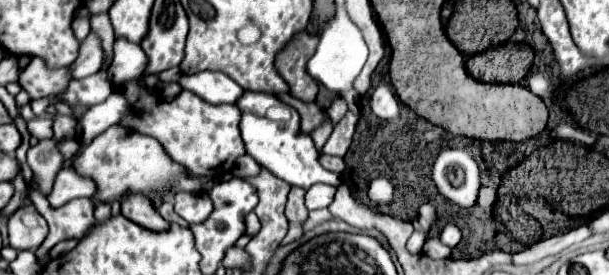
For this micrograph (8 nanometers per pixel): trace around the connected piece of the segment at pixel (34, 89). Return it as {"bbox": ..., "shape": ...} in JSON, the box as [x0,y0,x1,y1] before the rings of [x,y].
{"bbox":[19,58,69,100],"shape":[[[31,58],[31,62],[19,72],[19,84],[27,90],[31,100],[49,94],[61,94],[69,80],[69,68],[49,70],[41,58]]]}

